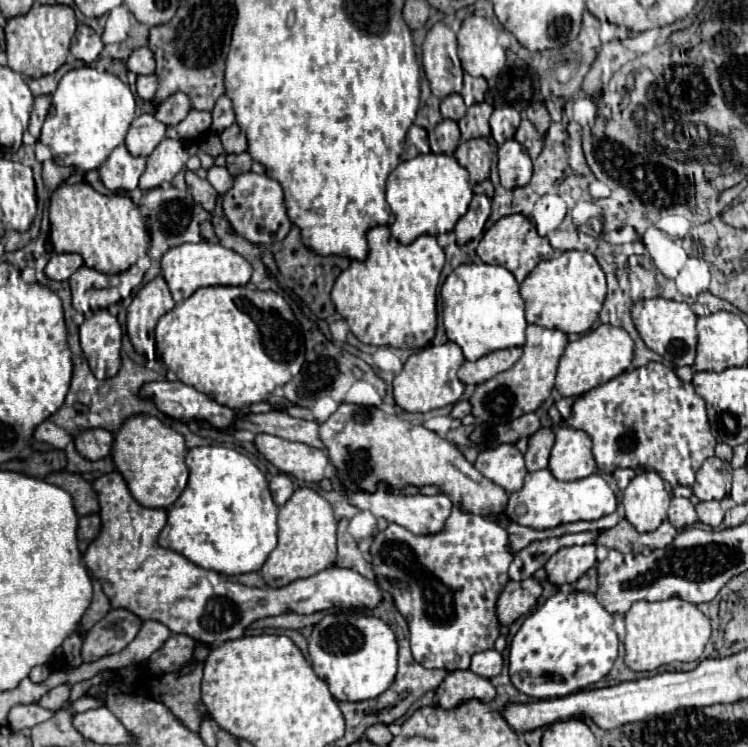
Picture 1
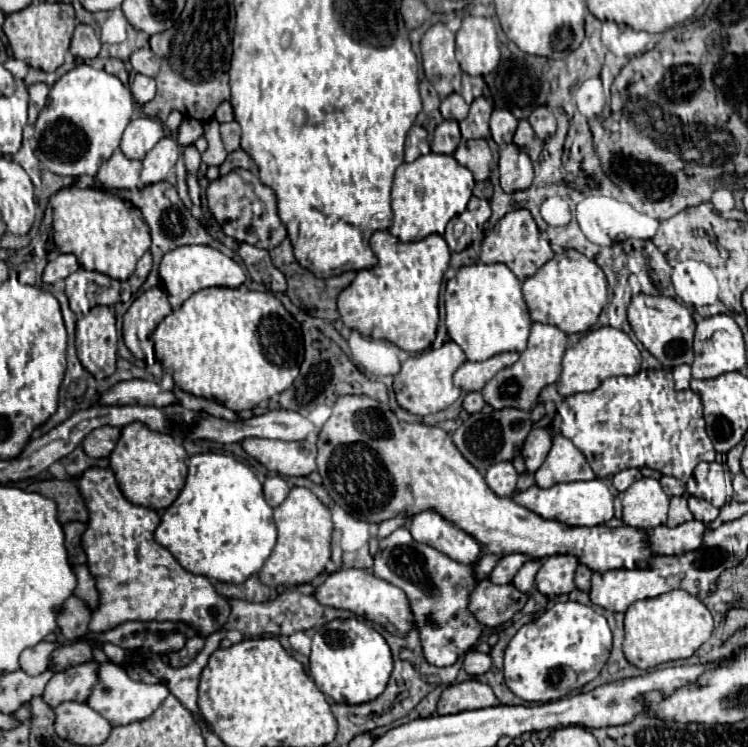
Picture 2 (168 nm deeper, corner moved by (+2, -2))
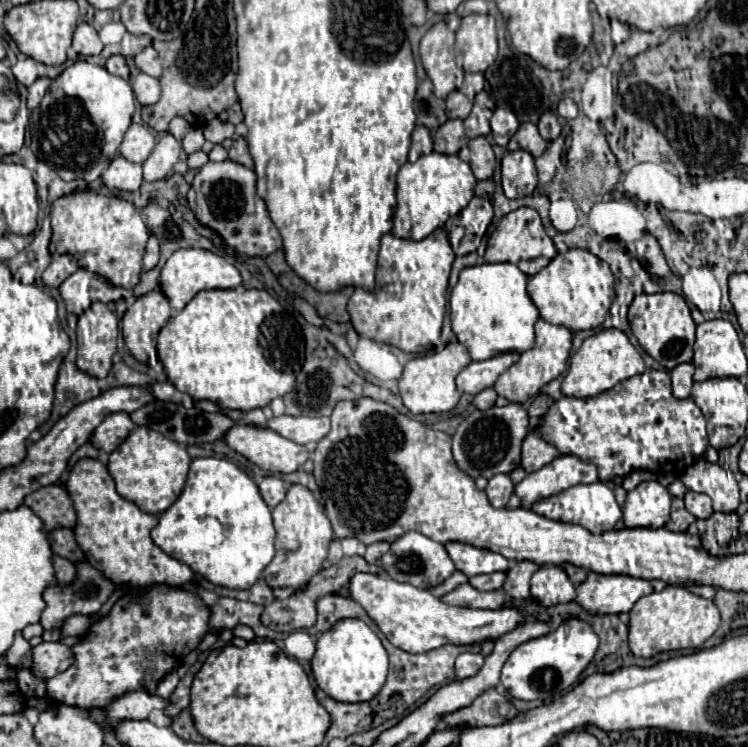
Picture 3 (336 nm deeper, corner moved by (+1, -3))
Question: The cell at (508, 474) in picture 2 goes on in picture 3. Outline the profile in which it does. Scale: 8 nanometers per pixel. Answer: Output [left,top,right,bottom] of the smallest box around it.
[486,474,514,508]

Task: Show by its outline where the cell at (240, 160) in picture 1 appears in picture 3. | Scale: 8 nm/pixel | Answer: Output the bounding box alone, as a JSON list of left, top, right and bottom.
[230,138,254,168]

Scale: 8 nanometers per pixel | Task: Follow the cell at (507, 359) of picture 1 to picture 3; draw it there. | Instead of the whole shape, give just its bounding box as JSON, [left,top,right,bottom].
[456,352,520,394]

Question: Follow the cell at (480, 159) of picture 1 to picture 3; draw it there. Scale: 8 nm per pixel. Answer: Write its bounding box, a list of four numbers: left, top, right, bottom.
[468,136,496,180]

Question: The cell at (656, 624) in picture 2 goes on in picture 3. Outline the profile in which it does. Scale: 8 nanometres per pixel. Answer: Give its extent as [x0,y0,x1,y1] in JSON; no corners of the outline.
[630,586,720,658]

